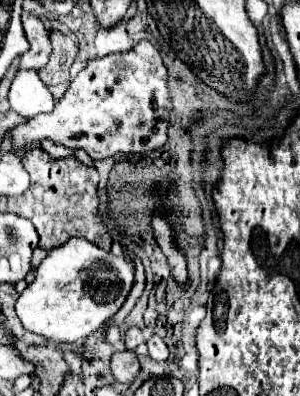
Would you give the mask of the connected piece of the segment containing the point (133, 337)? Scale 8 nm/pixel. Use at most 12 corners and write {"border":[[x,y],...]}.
{"border":[[129,327],[123,335],[125,347],[135,349],[141,345],[143,331]]}

